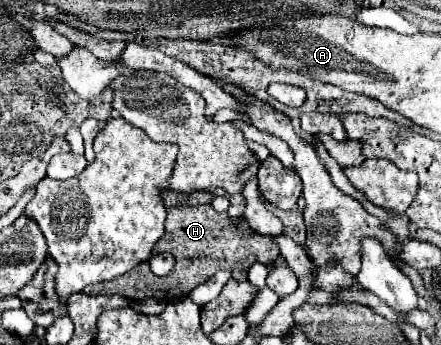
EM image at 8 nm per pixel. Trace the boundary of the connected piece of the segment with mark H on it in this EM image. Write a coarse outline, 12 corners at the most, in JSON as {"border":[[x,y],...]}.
{"border":[[211,205],[167,209],[175,267],[127,299],[189,295],[219,269],[273,263],[279,245]]}

